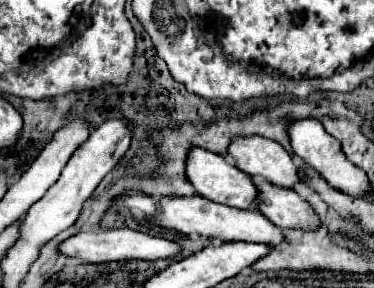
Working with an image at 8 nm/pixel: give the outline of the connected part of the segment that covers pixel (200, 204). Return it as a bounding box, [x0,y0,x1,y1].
[153,197,285,247]

